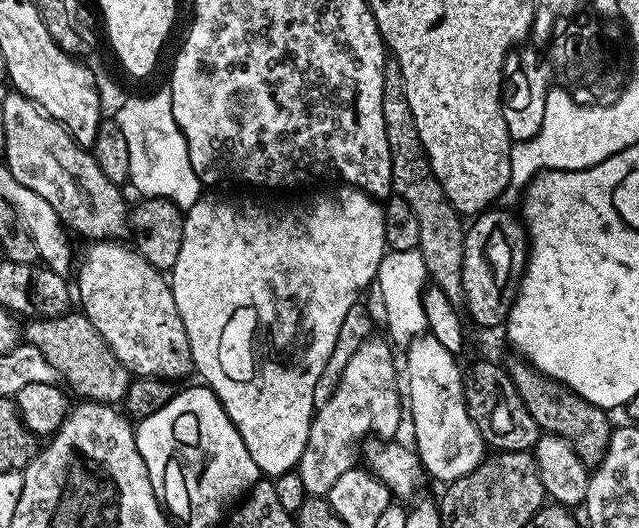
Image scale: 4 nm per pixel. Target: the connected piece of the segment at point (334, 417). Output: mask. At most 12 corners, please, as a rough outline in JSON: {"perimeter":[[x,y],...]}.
{"perimeter":[[362,342],[315,410],[298,466],[327,497],[356,444],[397,436],[398,361]]}

